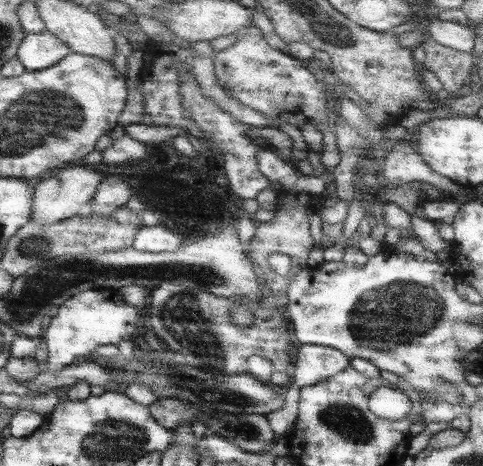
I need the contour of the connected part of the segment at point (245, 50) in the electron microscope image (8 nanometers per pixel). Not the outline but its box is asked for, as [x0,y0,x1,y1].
[213,24,329,129]

